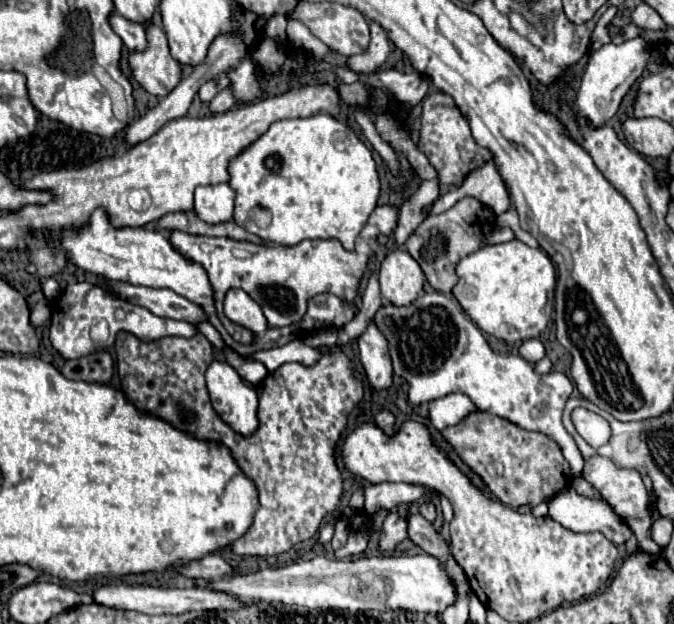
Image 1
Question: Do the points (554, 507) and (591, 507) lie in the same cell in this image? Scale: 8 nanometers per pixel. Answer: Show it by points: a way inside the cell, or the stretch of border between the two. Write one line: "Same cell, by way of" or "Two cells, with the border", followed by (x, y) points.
Same cell, by way of (573, 508)

